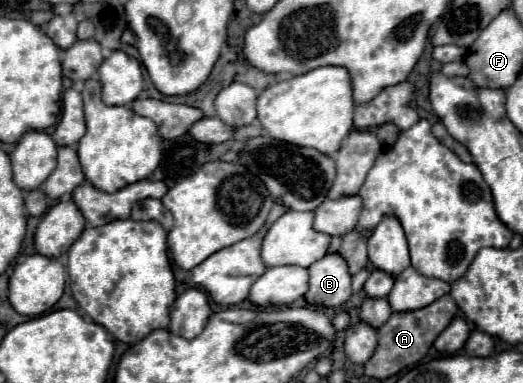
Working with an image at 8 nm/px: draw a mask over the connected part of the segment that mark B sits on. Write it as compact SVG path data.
M325 254L309 266L309 304L323 308L341 306L351 294L351 274L341 254Z

